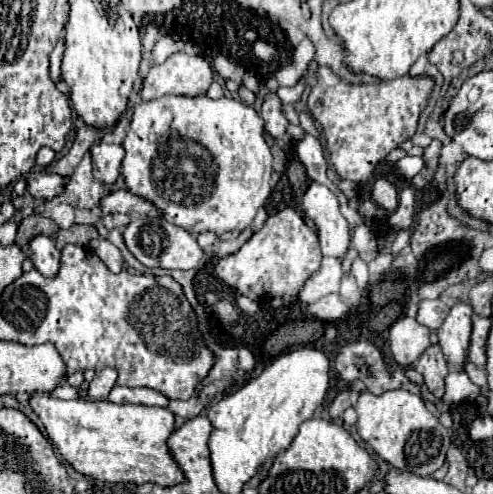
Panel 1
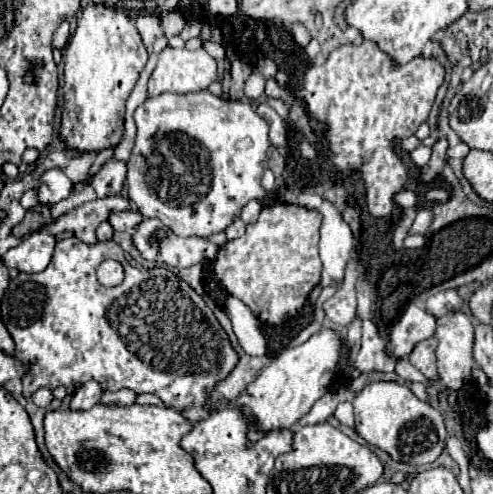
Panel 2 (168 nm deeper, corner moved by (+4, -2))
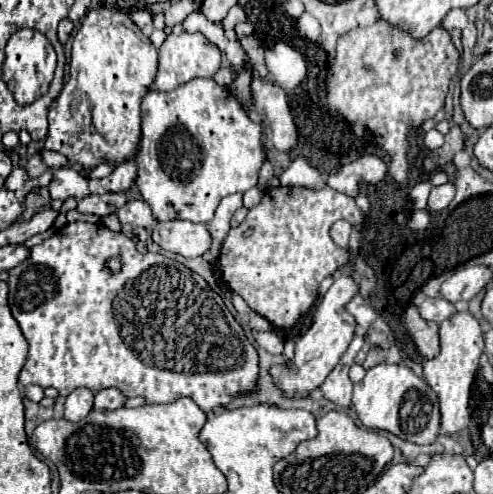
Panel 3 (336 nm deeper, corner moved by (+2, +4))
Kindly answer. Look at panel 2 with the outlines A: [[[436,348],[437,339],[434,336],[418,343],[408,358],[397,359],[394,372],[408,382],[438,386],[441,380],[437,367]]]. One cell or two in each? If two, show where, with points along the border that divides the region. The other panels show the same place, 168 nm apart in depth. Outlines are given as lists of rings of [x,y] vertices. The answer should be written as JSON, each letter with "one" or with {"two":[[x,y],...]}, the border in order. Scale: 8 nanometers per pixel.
{"A":{"two":[[408,358],[419,371],[430,384]]}}

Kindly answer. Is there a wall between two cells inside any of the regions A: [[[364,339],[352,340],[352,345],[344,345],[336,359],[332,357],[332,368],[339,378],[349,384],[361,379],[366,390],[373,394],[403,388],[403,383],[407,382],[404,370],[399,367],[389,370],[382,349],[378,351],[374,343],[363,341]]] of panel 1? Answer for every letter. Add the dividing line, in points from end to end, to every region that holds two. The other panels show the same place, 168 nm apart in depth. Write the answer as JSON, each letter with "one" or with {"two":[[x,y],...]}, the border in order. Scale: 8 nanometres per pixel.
{"A":"one"}

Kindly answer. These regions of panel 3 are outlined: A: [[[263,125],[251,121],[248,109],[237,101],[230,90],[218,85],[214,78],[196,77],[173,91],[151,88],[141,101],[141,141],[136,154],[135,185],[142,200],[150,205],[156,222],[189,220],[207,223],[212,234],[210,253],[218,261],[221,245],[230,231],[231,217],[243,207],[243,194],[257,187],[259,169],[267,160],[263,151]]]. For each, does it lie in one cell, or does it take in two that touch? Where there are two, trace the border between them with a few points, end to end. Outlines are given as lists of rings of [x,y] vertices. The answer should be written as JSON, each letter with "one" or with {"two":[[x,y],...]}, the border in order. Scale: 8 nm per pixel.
{"A":{"two":[[242,194],[234,192],[225,196],[217,204],[209,223]]}}

